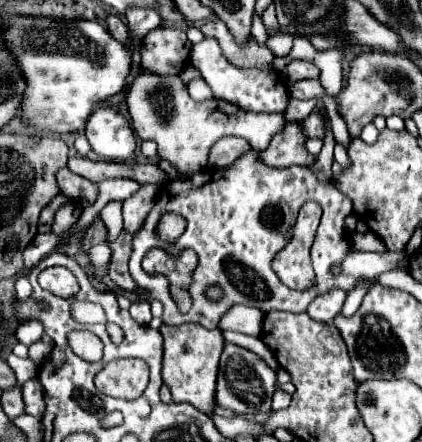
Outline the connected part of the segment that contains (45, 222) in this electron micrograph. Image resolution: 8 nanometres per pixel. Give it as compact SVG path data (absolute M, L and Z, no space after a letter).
M57 195L43 211L41 211L41 217L39 217L39 233L49 233L51 231L51 227L53 227L53 221L55 221L55 213L57 213L57 209L59 207L63 207L63 205L67 205L67 197L63 195Z

